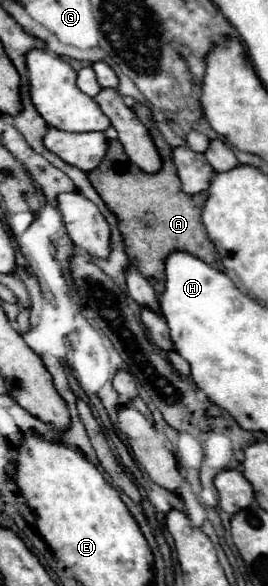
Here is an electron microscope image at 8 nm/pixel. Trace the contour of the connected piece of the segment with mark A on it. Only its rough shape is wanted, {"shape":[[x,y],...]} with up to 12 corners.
{"shape":[[155,131],[157,173],[87,173],[119,221],[129,261],[163,281],[161,261],[217,253],[171,147]]}

